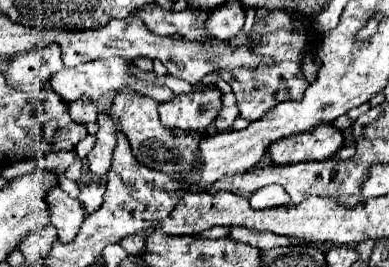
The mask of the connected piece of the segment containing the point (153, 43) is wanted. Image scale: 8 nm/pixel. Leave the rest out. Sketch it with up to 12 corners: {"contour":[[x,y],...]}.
{"contour":[[136,16],[56,36],[64,66],[158,58],[172,76],[202,76],[270,58],[228,42],[152,34]]}

